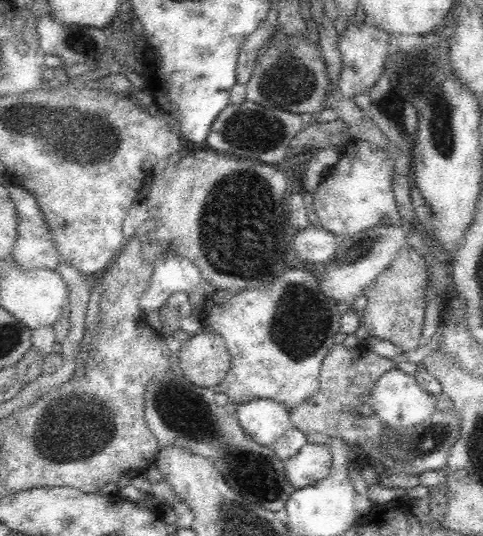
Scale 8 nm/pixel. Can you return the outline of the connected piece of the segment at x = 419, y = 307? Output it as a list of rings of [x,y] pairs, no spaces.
[[[409,241],[403,244],[392,264],[380,272],[380,275],[363,291],[368,305],[360,314],[360,325],[376,339],[388,341],[402,352],[420,348],[423,322],[426,310],[426,288],[430,284],[430,267],[426,264],[425,255],[414,250]]]

